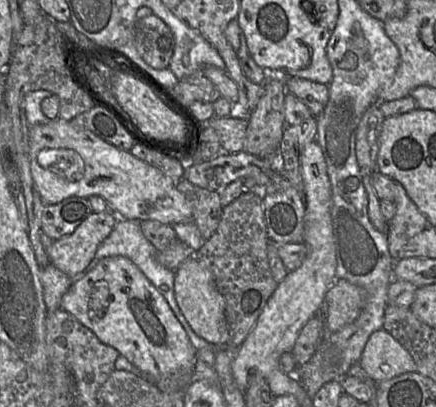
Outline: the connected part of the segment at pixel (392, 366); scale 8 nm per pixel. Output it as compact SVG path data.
M383 328L370 335L359 363L375 382L417 372L411 354Z

